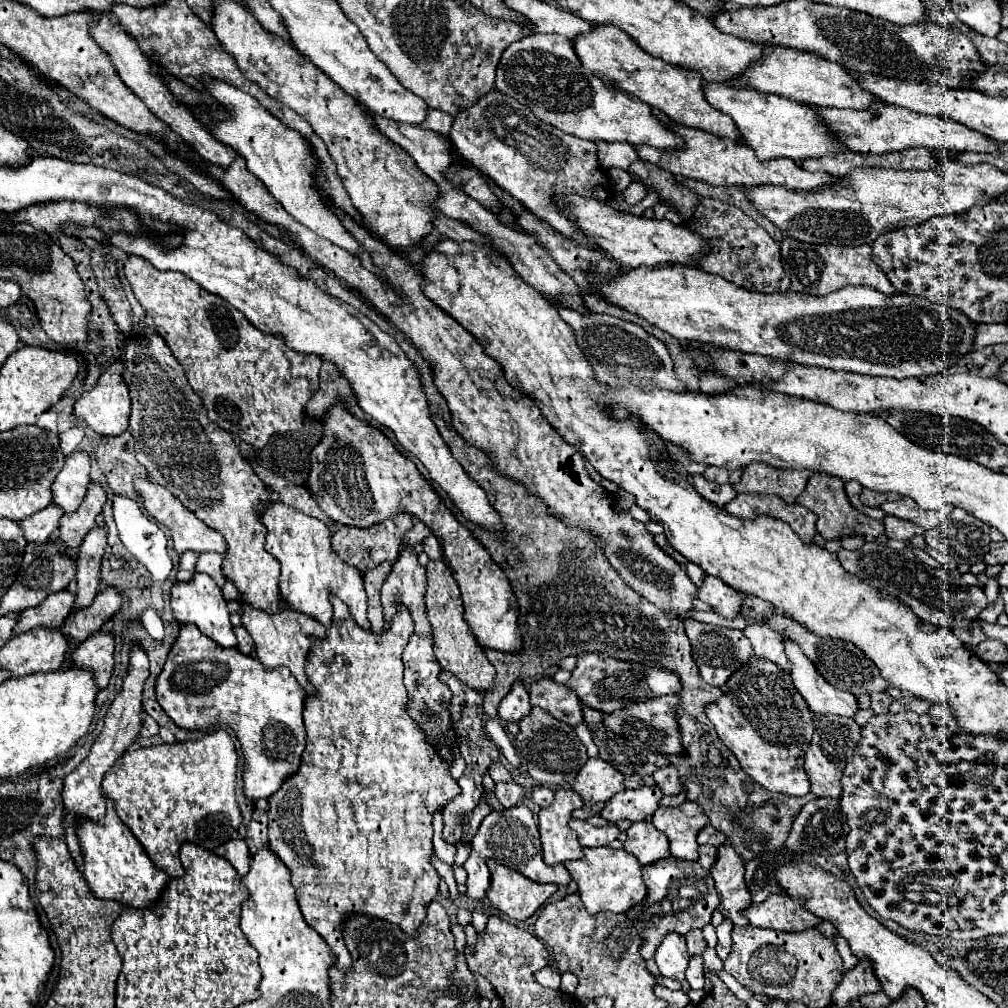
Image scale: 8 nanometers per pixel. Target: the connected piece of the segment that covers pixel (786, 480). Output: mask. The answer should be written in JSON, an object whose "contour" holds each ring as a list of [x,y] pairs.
{"contour":[[[750,464],[744,468],[740,482],[732,486],[738,494],[774,494],[786,504],[794,504],[806,488],[808,476],[806,470],[776,470],[766,464]]]}

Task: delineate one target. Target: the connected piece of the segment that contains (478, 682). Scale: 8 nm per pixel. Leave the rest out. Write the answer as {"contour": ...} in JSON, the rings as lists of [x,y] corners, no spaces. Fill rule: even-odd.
{"contour":[[[432,560],[426,566],[426,578],[428,578],[428,590],[426,590],[426,616],[432,624],[432,638],[434,638],[434,652],[440,662],[440,666],[454,674],[460,682],[464,682],[468,688],[476,692],[490,692],[494,688],[494,666],[486,660],[486,654],[482,646],[470,636],[468,624],[464,624],[462,614],[464,606],[460,600],[460,590],[456,580],[452,578],[452,572],[444,560]]]}

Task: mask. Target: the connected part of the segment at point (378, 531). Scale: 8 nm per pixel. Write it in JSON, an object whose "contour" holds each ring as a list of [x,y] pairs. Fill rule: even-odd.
{"contour":[[[392,516],[390,520],[384,520],[382,524],[376,524],[374,528],[350,528],[338,524],[338,528],[332,534],[332,550],[350,566],[358,568],[360,574],[366,574],[368,570],[374,570],[382,562],[394,562],[398,558],[398,552],[404,542],[404,534],[412,528],[412,516]]]}

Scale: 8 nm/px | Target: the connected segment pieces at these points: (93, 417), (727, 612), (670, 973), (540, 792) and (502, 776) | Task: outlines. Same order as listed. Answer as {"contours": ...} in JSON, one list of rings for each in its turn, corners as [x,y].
{"contours":[[[[116,360],[114,364],[110,364],[104,370],[104,374],[98,378],[98,384],[92,390],[84,392],[74,406],[74,414],[78,418],[82,418],[88,426],[92,426],[102,436],[118,436],[128,428],[130,390],[124,382],[124,372],[126,372],[126,366],[122,360]]],[[[704,576],[702,586],[698,588],[698,598],[708,602],[720,616],[736,618],[738,610],[742,606],[744,594],[722,584],[722,580],[718,580],[714,576]]],[[[676,932],[666,936],[662,940],[662,944],[658,946],[654,960],[656,960],[656,966],[658,966],[662,976],[682,982],[684,980],[684,972],[688,968],[688,960],[690,960],[690,956],[686,952],[684,938],[678,936]]],[[[536,786],[536,788],[532,790],[532,800],[534,800],[534,804],[538,804],[540,808],[542,808],[542,806],[550,806],[552,800],[554,800],[554,790],[550,790],[550,788],[546,788],[546,786]]],[[[498,762],[498,764],[492,764],[488,772],[490,772],[490,776],[492,776],[494,782],[510,782],[510,780],[512,780],[510,772],[508,772],[500,762]]]]}

